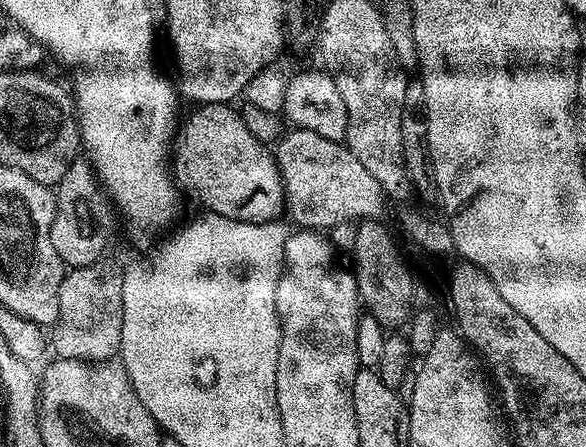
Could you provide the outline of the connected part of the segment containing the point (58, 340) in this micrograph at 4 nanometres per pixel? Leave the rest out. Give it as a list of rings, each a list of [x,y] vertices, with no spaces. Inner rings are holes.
[[[96,263],[71,269],[59,288],[59,320],[54,326],[53,349],[68,361],[110,361],[119,352],[123,322],[123,275],[111,265]]]

